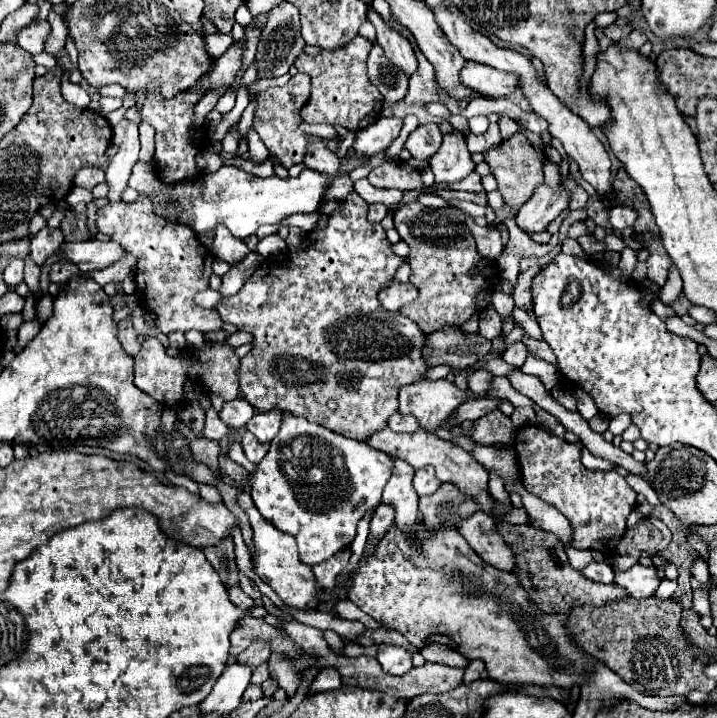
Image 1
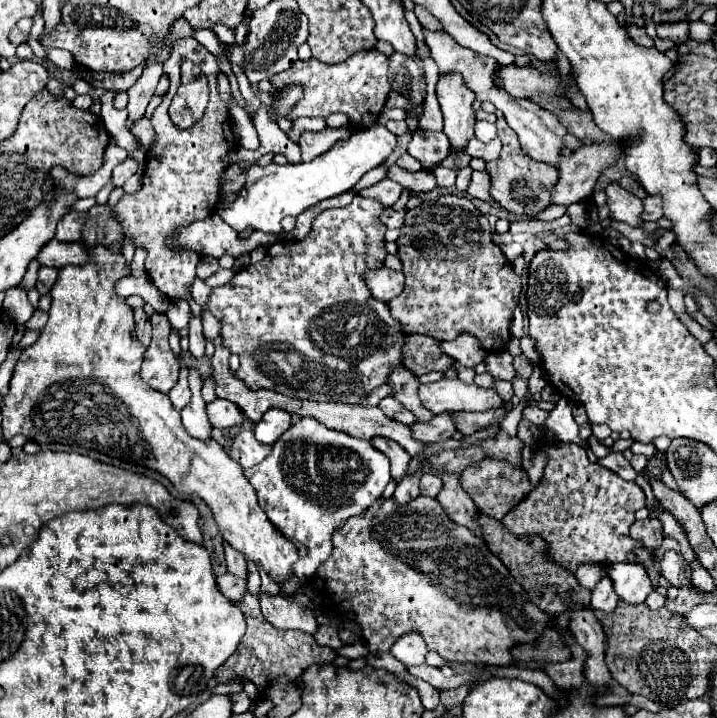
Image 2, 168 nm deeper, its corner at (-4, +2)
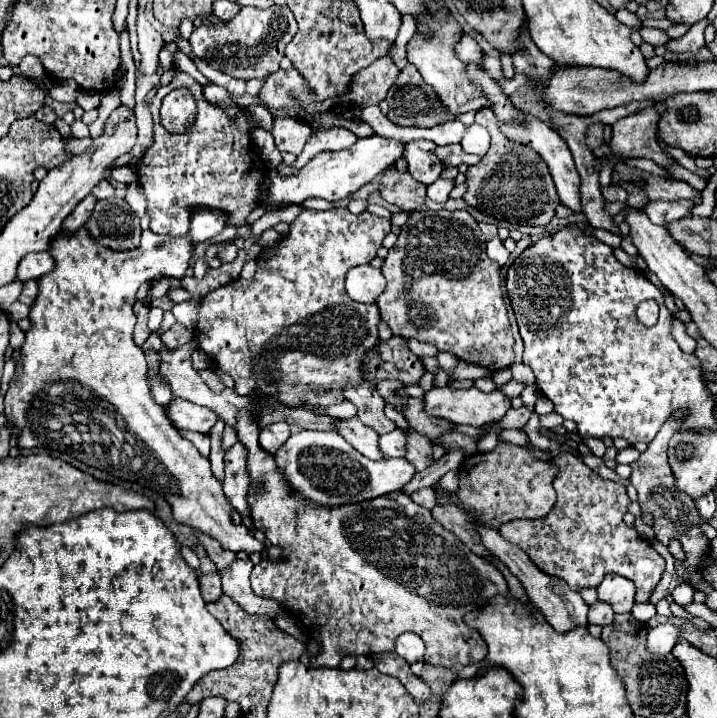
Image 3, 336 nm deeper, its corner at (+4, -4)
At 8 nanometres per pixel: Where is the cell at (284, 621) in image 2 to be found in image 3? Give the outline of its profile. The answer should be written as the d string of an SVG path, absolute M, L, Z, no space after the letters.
M249 558L231 562L225 570L219 572L223 592L227 592L235 602L239 602L243 610L251 614L267 614L273 618L275 614L283 612L283 608L279 606L279 602L271 602L269 598L259 598L253 594L251 584L249 584L251 570L253 570L253 562Z

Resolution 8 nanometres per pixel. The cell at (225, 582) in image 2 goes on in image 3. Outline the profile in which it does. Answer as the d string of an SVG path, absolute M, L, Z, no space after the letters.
M199 574L199 588L201 588L201 596L205 602L215 602L221 596L221 582L219 582L219 574Z

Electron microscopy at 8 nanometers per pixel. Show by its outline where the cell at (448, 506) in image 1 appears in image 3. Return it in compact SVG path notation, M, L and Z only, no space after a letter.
M497 444L491 452L479 452L463 460L459 468L459 498L465 508L477 512L483 524L499 528L513 518L543 518L555 504L553 478L557 466L551 460L535 458L527 448L515 444Z

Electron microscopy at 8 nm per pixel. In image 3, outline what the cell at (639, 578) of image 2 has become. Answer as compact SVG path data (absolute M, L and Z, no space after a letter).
M607 574L597 588L599 600L611 604L615 614L625 614L633 606L635 584L619 574Z

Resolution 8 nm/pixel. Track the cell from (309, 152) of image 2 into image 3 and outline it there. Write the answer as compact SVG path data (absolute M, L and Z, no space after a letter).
M285 116L285 118L273 118L273 132L271 134L275 138L275 146L281 152L291 152L291 154L299 156L305 142L313 134L313 130L307 122Z

